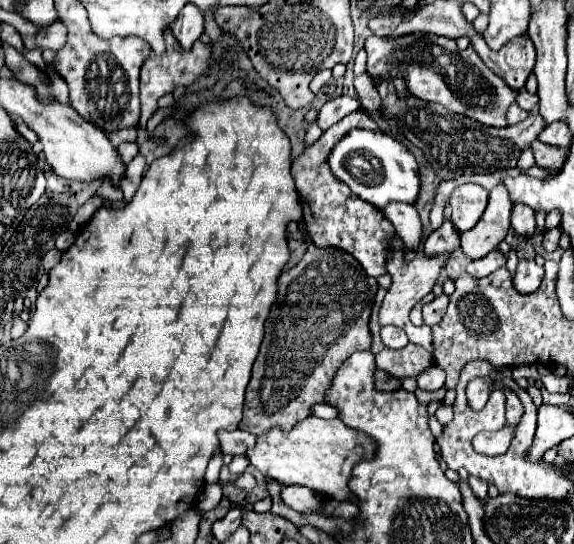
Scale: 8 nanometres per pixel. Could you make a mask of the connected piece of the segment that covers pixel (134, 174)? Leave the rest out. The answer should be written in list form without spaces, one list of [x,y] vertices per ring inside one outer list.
[[[140,153],[127,165],[125,177],[120,181],[126,184],[126,202],[130,202],[135,194],[137,187],[140,185],[141,179],[146,166],[146,160]]]

